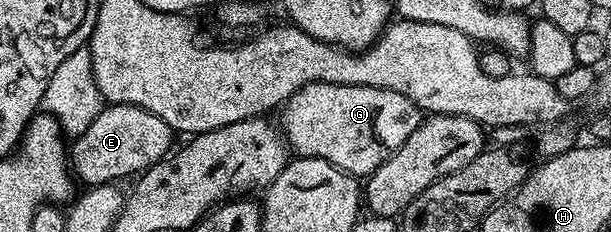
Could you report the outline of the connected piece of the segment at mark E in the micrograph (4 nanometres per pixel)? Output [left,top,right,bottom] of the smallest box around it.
[68,103,176,184]

